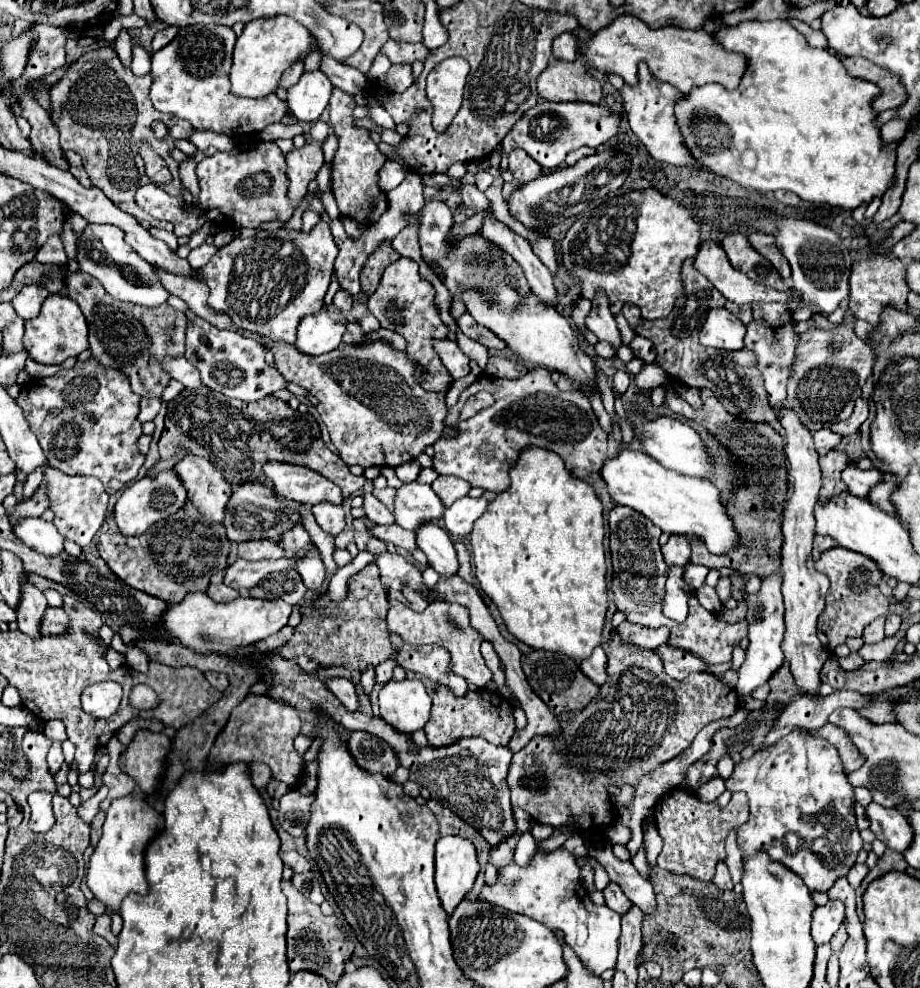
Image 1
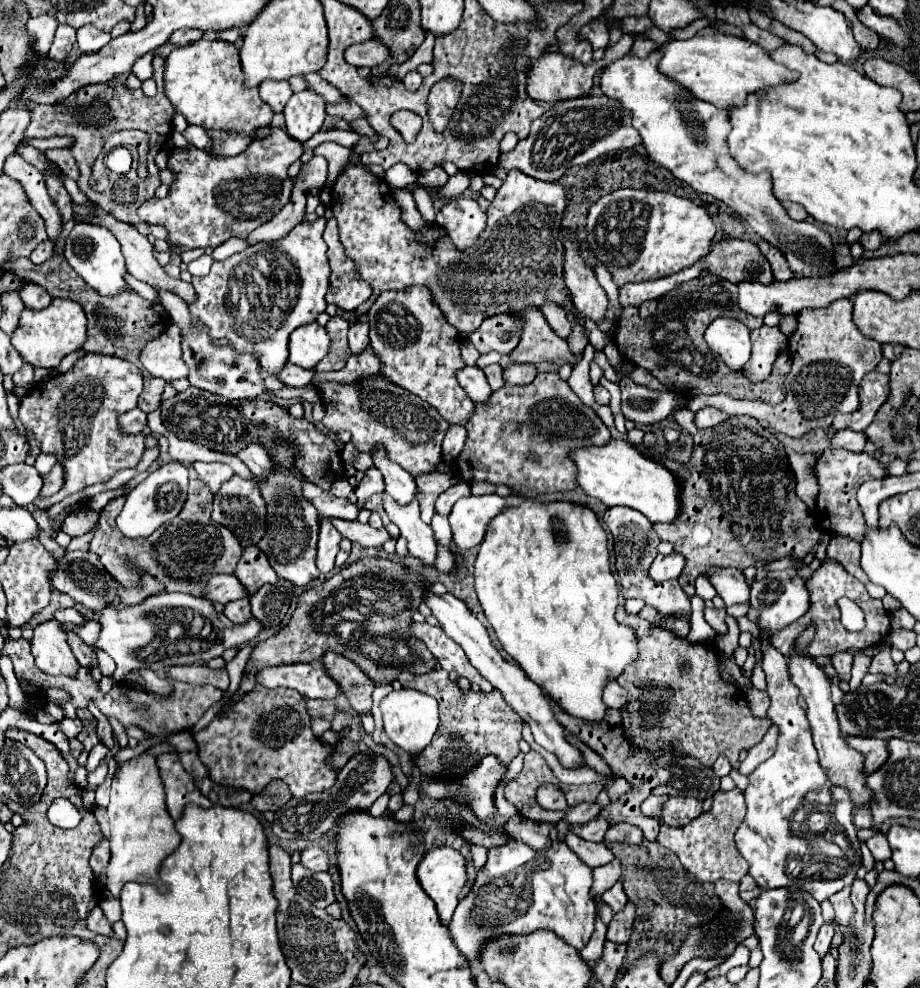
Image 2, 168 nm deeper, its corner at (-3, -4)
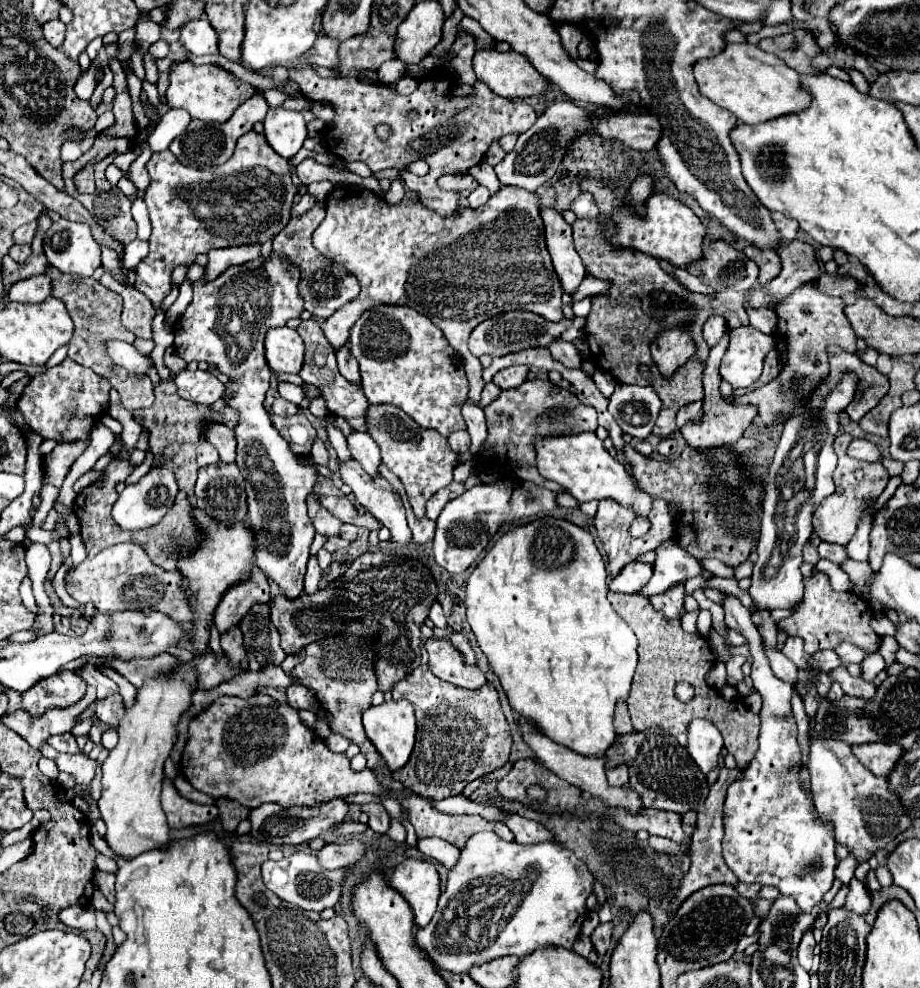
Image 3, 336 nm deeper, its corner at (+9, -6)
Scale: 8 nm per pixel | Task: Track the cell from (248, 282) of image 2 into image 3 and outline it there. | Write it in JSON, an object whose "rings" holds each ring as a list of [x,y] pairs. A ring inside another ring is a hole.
{"rings":[[[276,254],[264,264],[260,258],[246,262],[244,266],[234,266],[220,274],[210,284],[204,284],[202,280],[194,282],[194,300],[182,314],[182,318],[174,324],[174,350],[176,354],[186,362],[206,362],[214,364],[224,376],[230,378],[226,382],[224,390],[224,402],[240,412],[238,424],[234,428],[236,436],[236,466],[240,466],[240,472],[246,480],[246,494],[248,494],[248,516],[250,524],[256,534],[258,550],[256,550],[256,566],[272,578],[282,590],[284,596],[294,600],[302,594],[306,564],[310,558],[310,544],[314,538],[312,522],[308,522],[306,514],[306,496],[310,494],[314,482],[316,482],[316,470],[310,466],[298,464],[296,456],[292,454],[288,442],[278,434],[278,430],[272,424],[272,418],[268,410],[264,408],[264,398],[270,388],[270,370],[264,362],[264,334],[274,328],[286,324],[290,318],[298,318],[304,310],[304,302],[300,302],[298,296],[298,276],[296,268],[286,268],[286,262],[280,262]]]}

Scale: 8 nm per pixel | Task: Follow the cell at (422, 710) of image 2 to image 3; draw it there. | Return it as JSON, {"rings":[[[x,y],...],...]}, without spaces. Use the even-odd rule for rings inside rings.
{"rings":[[[390,700],[384,702],[380,706],[370,706],[364,716],[362,716],[362,724],[364,724],[364,732],[368,736],[368,740],[374,744],[374,748],[378,750],[378,754],[382,756],[382,760],[386,762],[386,766],[396,772],[400,770],[414,748],[414,740],[416,740],[416,718],[414,718],[414,706],[410,702],[404,700]]]}

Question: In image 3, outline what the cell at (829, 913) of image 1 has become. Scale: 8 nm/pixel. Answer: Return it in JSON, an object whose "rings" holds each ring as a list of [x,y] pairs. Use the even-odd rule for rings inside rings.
{"rings":[[[806,932],[804,936],[802,936],[802,940],[800,940],[800,944],[798,944],[798,962],[800,962],[800,966],[806,970],[806,972],[810,972],[810,968],[812,968],[812,950],[814,950],[814,936],[812,936],[812,932]]]}

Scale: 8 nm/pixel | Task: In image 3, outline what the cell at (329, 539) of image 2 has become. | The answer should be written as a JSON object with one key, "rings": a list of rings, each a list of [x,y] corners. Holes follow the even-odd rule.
{"rings":[[[310,558],[308,562],[308,572],[304,576],[304,592],[306,594],[314,594],[318,590],[318,582],[322,578],[322,570],[318,568],[318,562],[316,558]]]}

